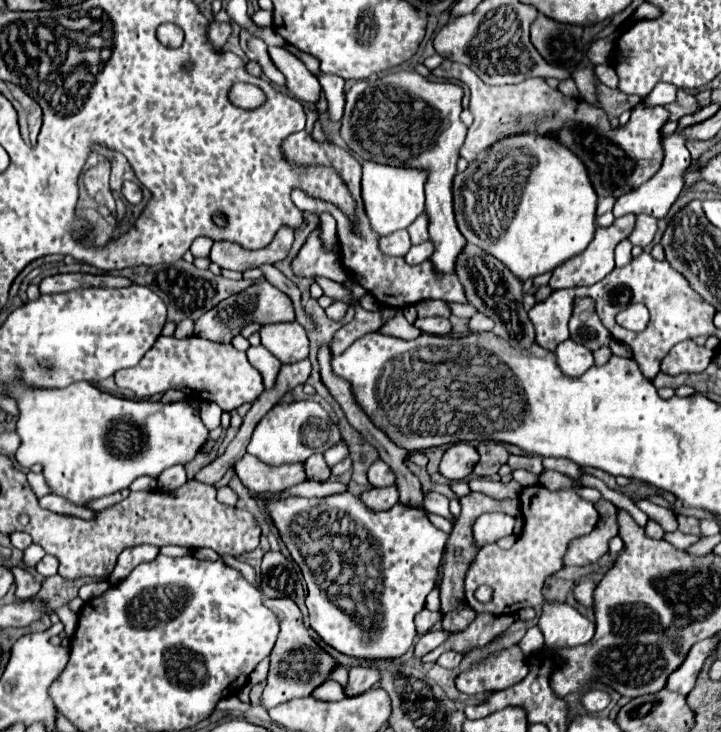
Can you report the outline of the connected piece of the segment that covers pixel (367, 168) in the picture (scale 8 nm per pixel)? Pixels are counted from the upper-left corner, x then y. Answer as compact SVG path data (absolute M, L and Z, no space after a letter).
M364 162L362 168L362 198L366 214L370 218L372 228L380 236L408 228L424 212L424 184L428 180L428 174L424 170L382 166L376 162Z

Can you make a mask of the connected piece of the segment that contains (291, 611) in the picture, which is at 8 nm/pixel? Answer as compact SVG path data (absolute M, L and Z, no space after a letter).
M290 598L264 600L264 604L280 620L280 636L278 636L278 642L276 642L272 654L270 654L270 674L268 674L268 684L264 688L264 694L262 694L262 704L266 708L274 708L276 704L282 704L284 700L310 696L314 688L318 688L324 680L328 680L328 674L332 668L336 668L336 664L308 636L308 630L302 624L302 612Z

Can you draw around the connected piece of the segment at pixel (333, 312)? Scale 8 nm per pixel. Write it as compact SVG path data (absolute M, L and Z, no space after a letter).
M334 302L330 308L326 308L326 316L334 322L342 322L342 318L348 312L348 304L346 302Z

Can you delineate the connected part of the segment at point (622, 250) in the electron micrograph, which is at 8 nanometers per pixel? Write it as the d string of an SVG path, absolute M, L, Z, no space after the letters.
M622 240L622 242L616 246L616 266L626 266L626 264L632 260L630 250L632 250L630 240Z

